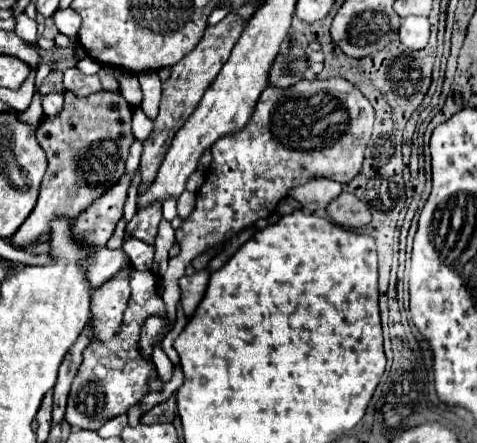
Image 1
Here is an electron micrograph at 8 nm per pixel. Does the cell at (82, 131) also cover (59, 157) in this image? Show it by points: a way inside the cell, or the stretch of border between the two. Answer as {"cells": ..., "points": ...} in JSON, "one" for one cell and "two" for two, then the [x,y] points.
{"cells":"one","points":[[77,148]]}

